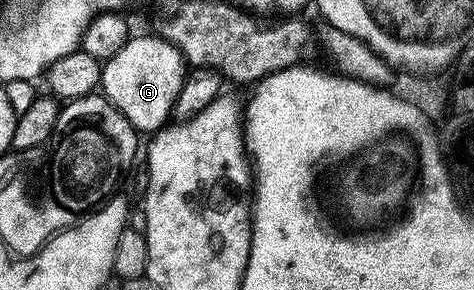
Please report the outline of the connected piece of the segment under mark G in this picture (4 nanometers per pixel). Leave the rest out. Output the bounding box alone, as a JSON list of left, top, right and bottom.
[102,35,186,131]

